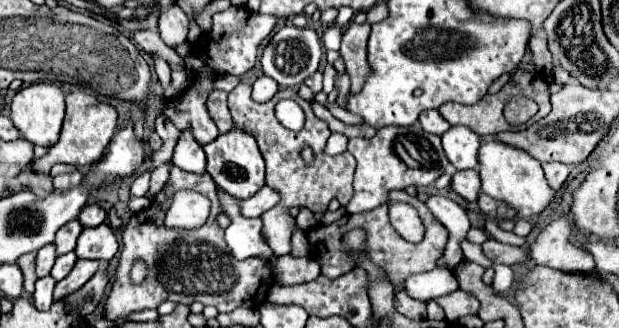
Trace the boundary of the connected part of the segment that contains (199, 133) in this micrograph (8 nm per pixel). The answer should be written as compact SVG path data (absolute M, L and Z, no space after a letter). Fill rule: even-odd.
M188 86L172 100L162 100L162 114L180 130L190 130L194 140L202 146L218 138L218 128L206 108L208 92L198 92L194 86Z

